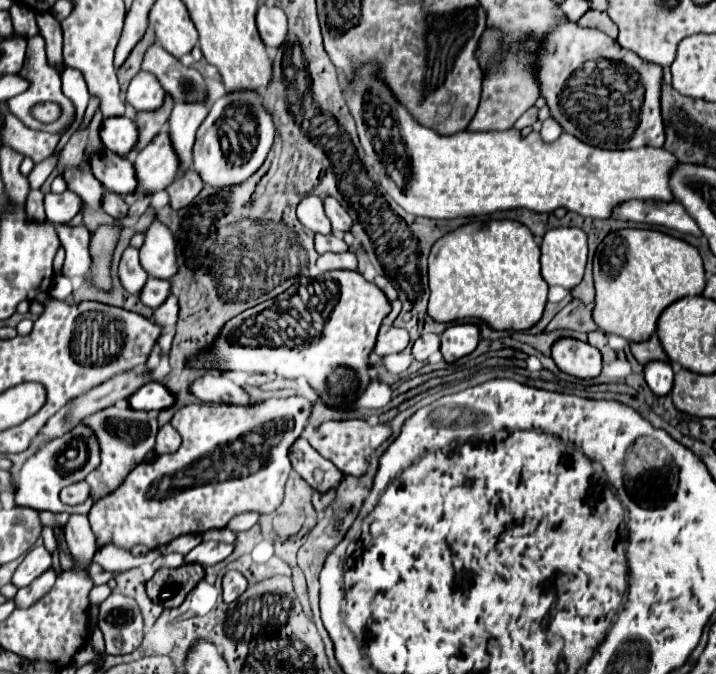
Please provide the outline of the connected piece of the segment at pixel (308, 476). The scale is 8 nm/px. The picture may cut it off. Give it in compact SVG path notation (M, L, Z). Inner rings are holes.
M298 438L298 442L294 444L296 450L294 454L290 456L290 462L292 462L292 468L318 492L326 492L328 488L336 486L340 480L342 480L342 472L338 468L332 466L330 460L324 460L310 444L306 444L304 438ZM308 450L308 456L300 456L300 454L306 454Z

